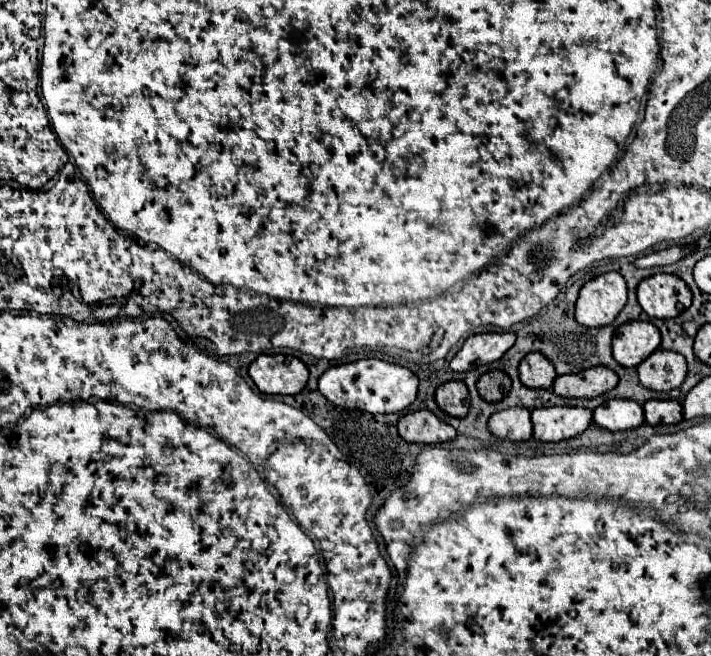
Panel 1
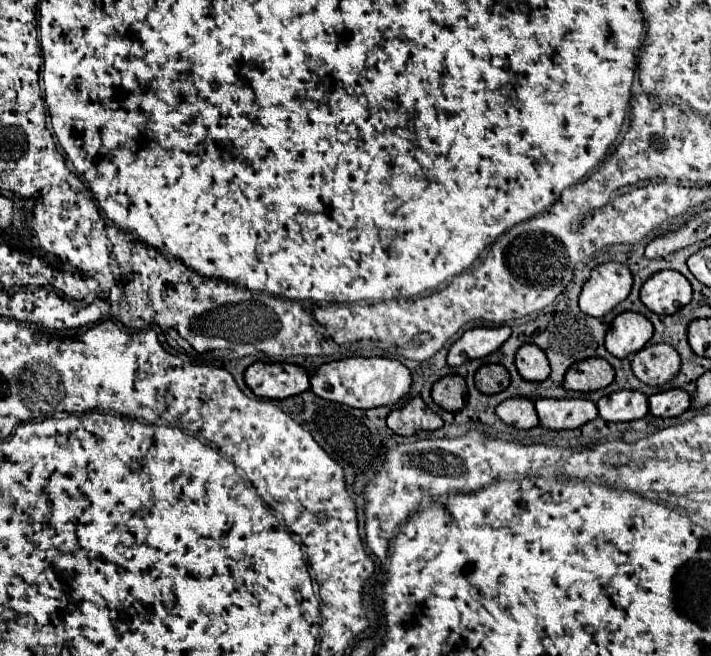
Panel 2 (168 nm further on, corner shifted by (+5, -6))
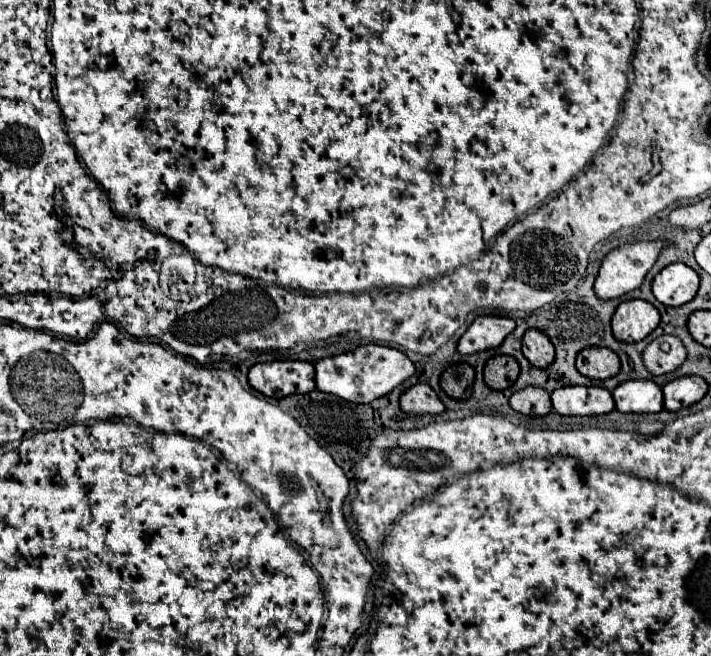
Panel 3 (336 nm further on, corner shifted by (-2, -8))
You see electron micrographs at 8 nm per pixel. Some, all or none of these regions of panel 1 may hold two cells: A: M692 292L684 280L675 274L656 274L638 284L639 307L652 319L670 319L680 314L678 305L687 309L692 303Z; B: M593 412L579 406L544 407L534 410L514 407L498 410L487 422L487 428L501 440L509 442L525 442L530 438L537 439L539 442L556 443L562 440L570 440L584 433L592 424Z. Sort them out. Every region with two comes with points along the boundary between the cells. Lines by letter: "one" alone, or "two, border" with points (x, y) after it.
A: one
B: two, border (531, 410), (530, 422), (533, 437)

